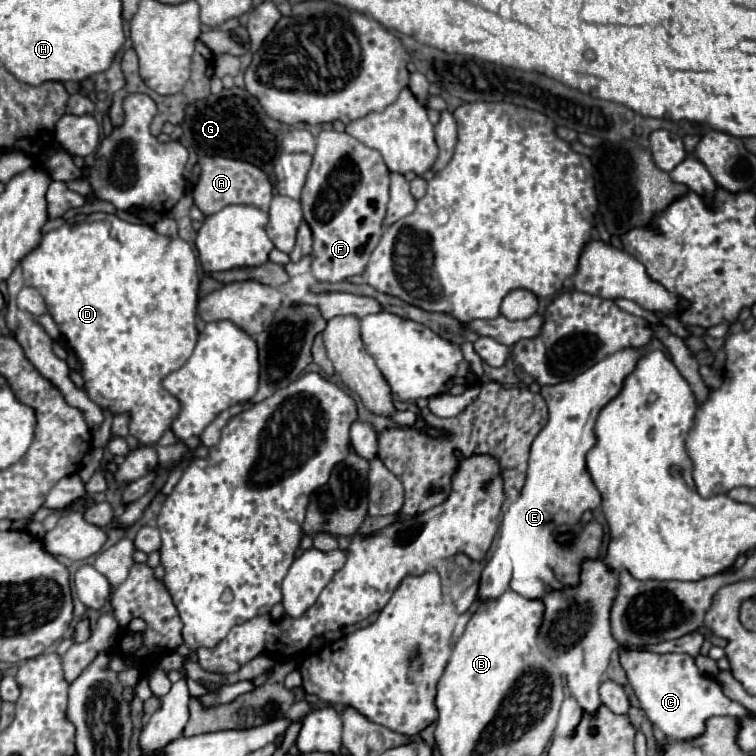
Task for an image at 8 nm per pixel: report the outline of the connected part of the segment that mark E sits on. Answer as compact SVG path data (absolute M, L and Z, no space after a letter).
M622 349L622 353L612 353L572 381L542 387L540 393L548 403L550 419L532 443L522 495L504 513L501 530L488 552L500 551L502 557L514 560L511 581L518 579L524 583L537 578L545 583L545 587L549 586L549 576L556 576L550 567L552 531L560 525L576 525L584 511L600 507L600 491L586 469L586 453L594 447L594 421L602 405L618 395L618 389L622 389L622 377L634 369L638 357L640 353L636 349Z

